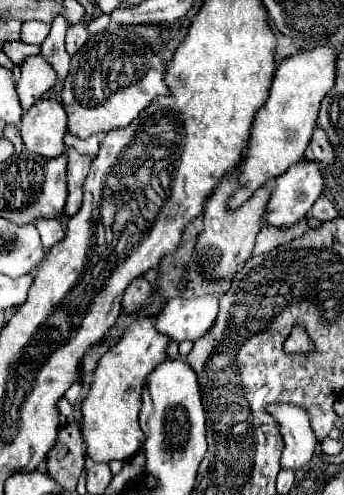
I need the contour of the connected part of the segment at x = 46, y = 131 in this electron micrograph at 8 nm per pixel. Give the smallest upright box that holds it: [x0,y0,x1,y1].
[20,99,66,159]

